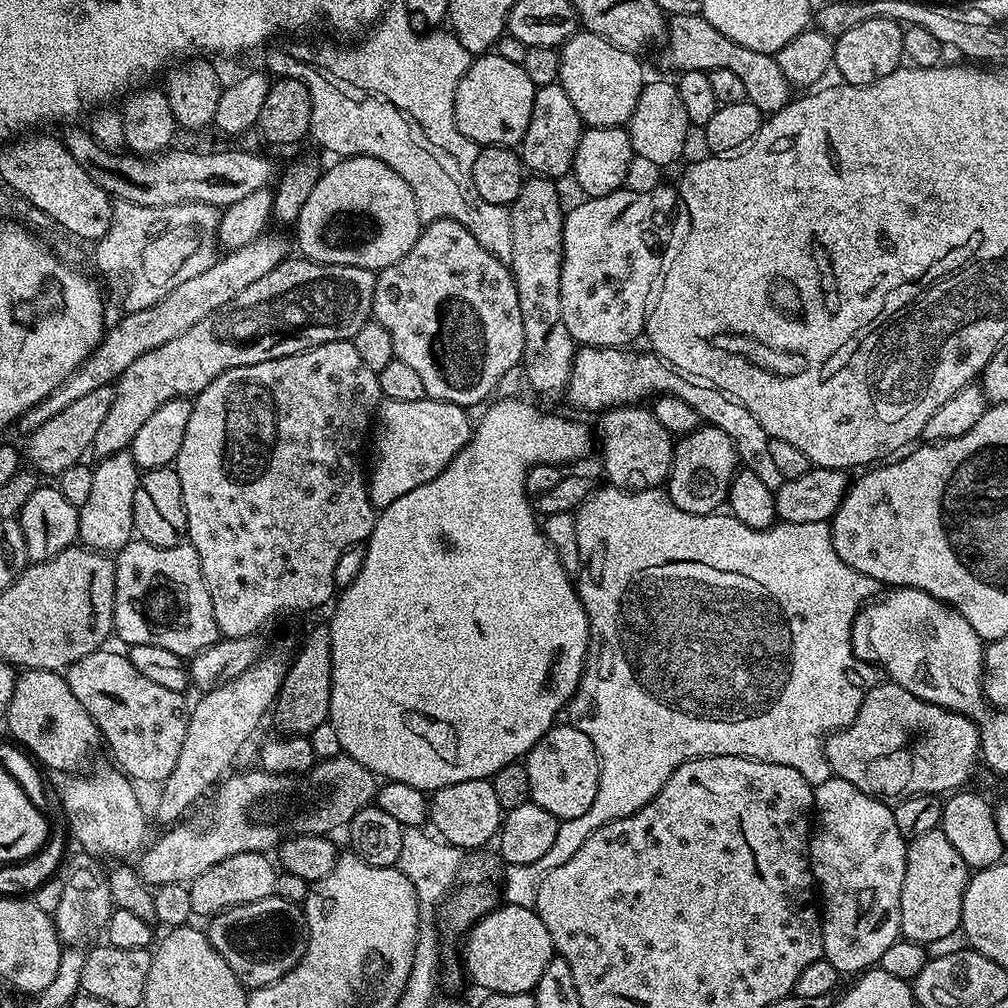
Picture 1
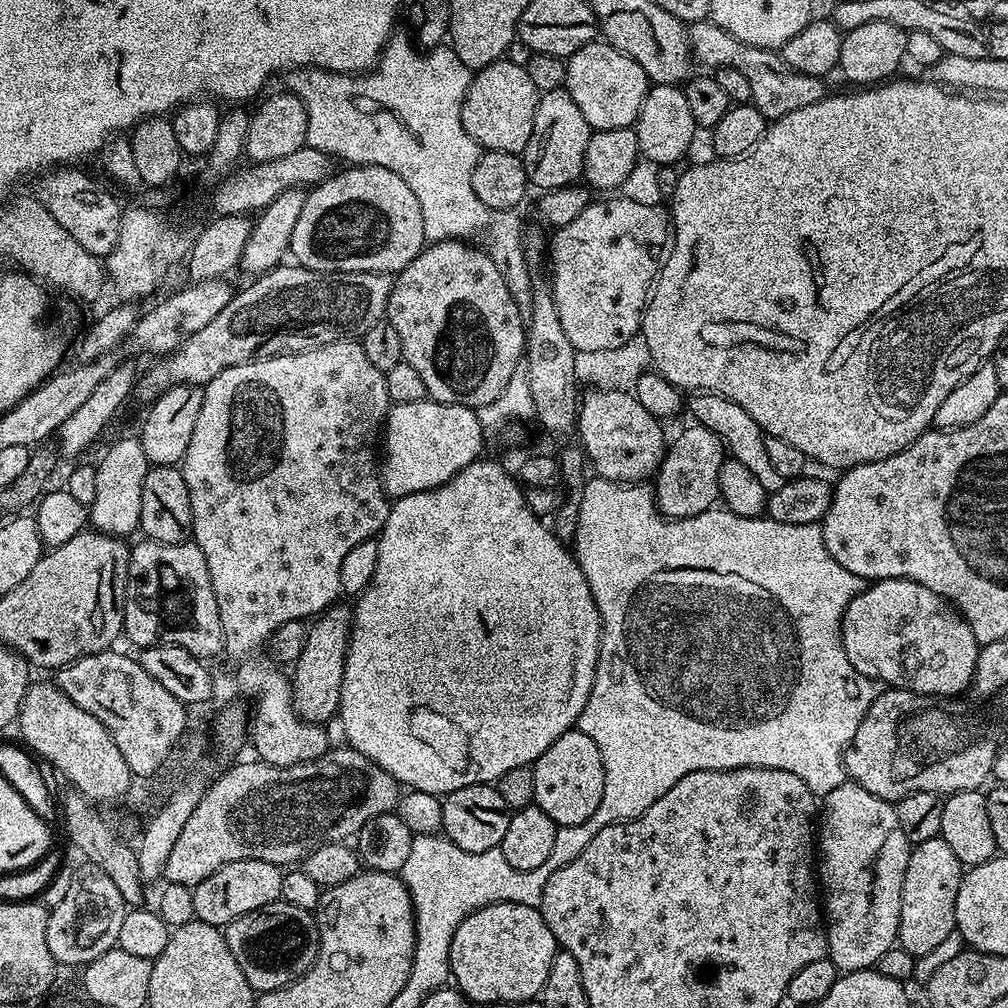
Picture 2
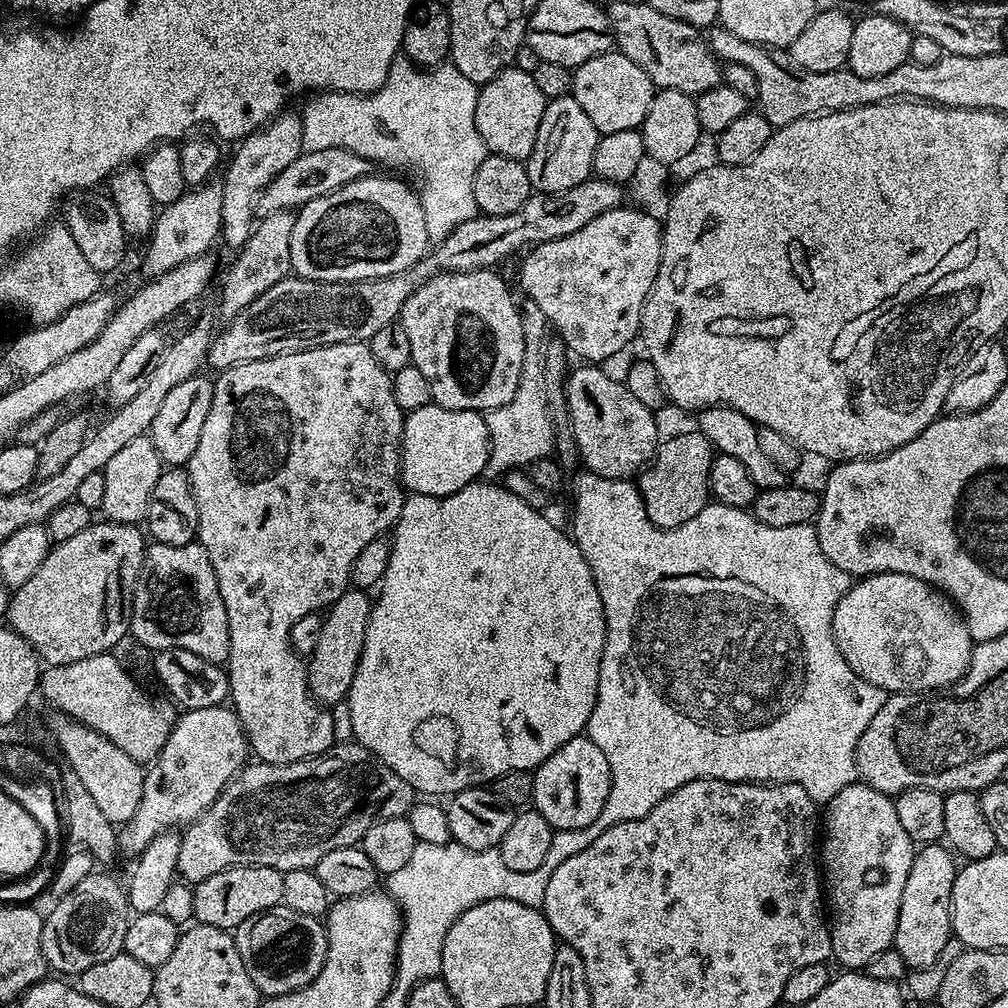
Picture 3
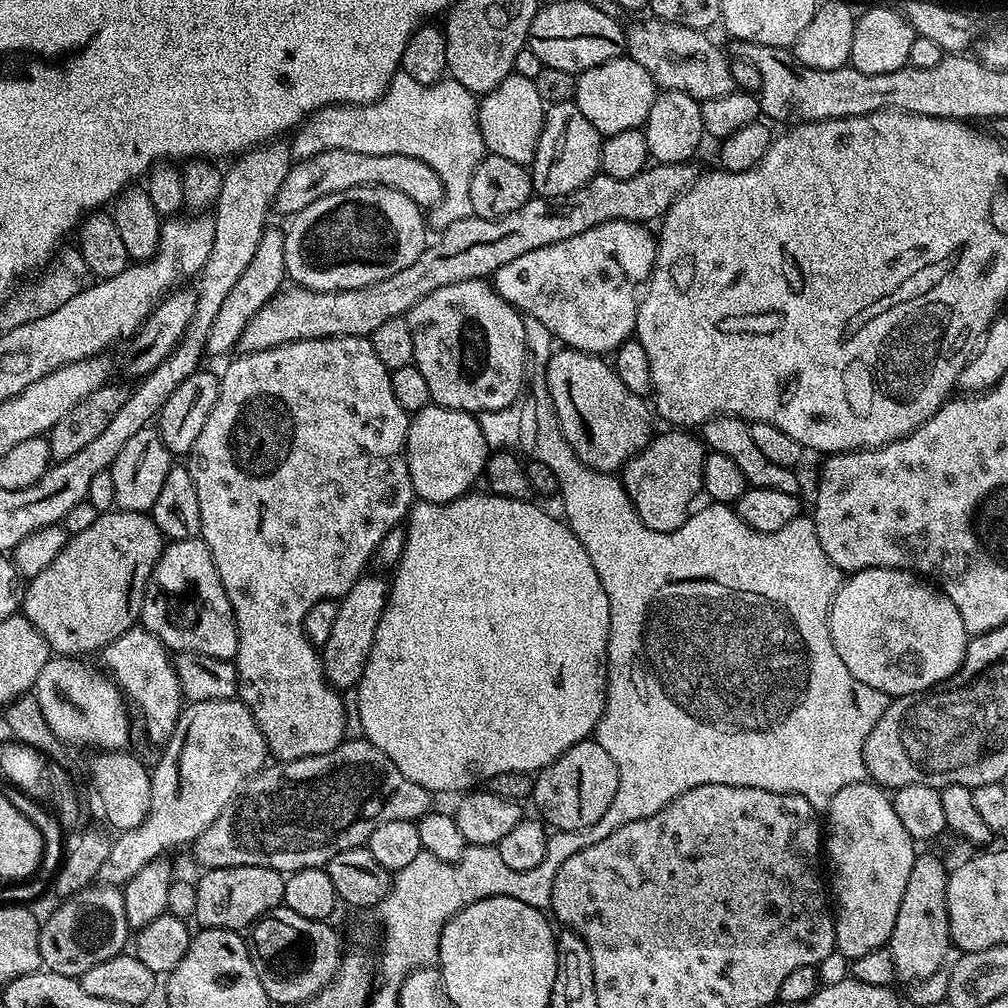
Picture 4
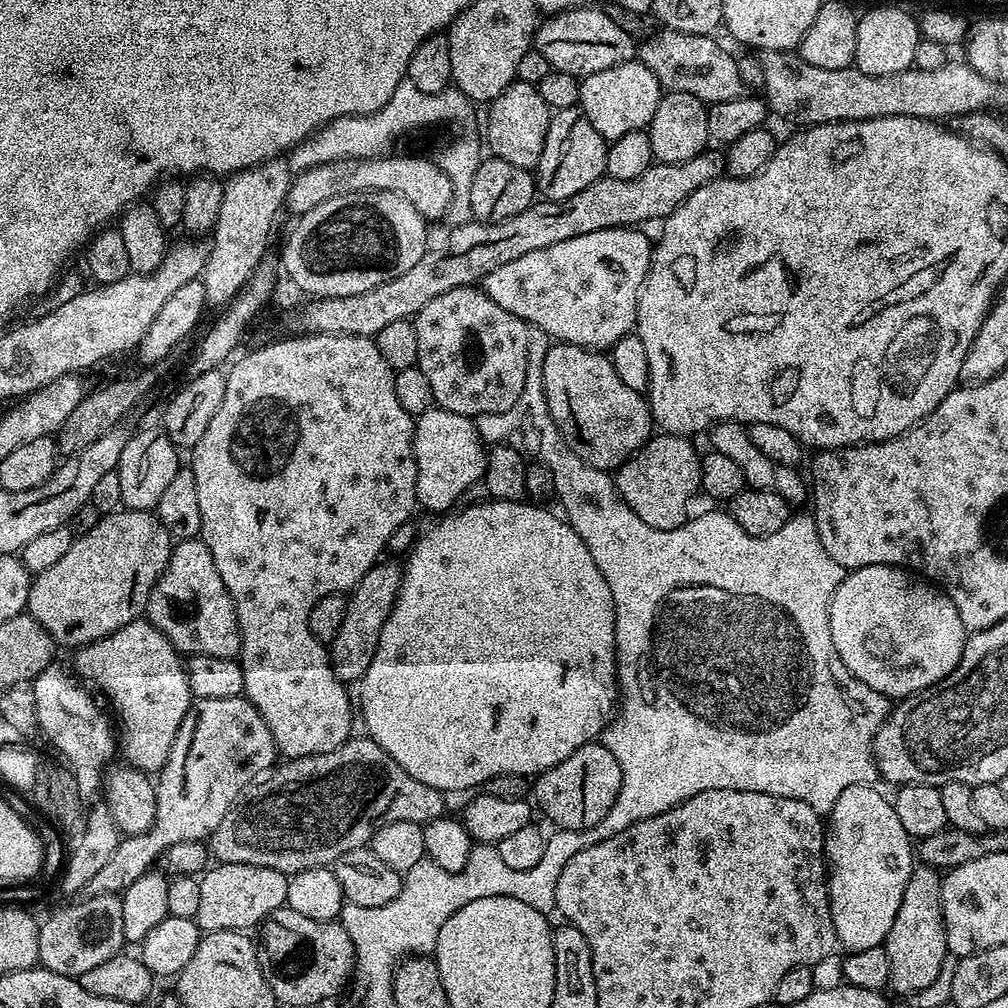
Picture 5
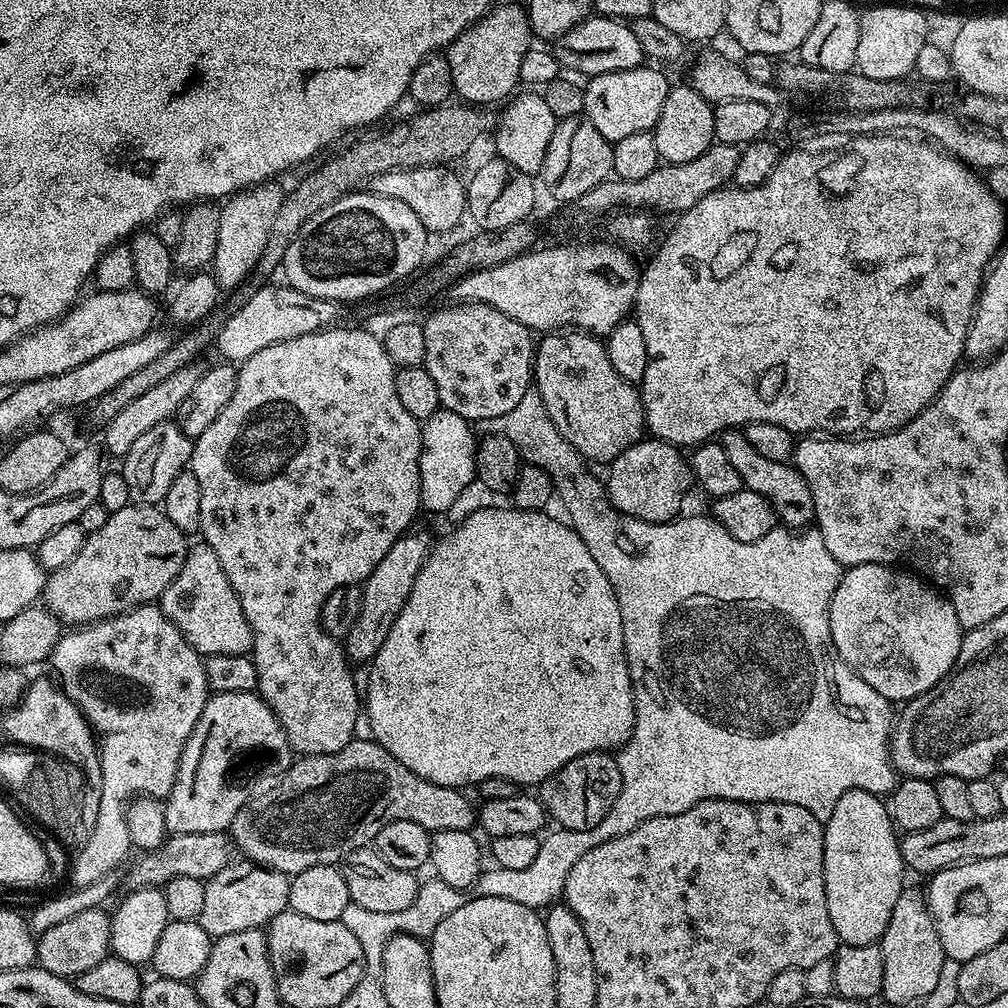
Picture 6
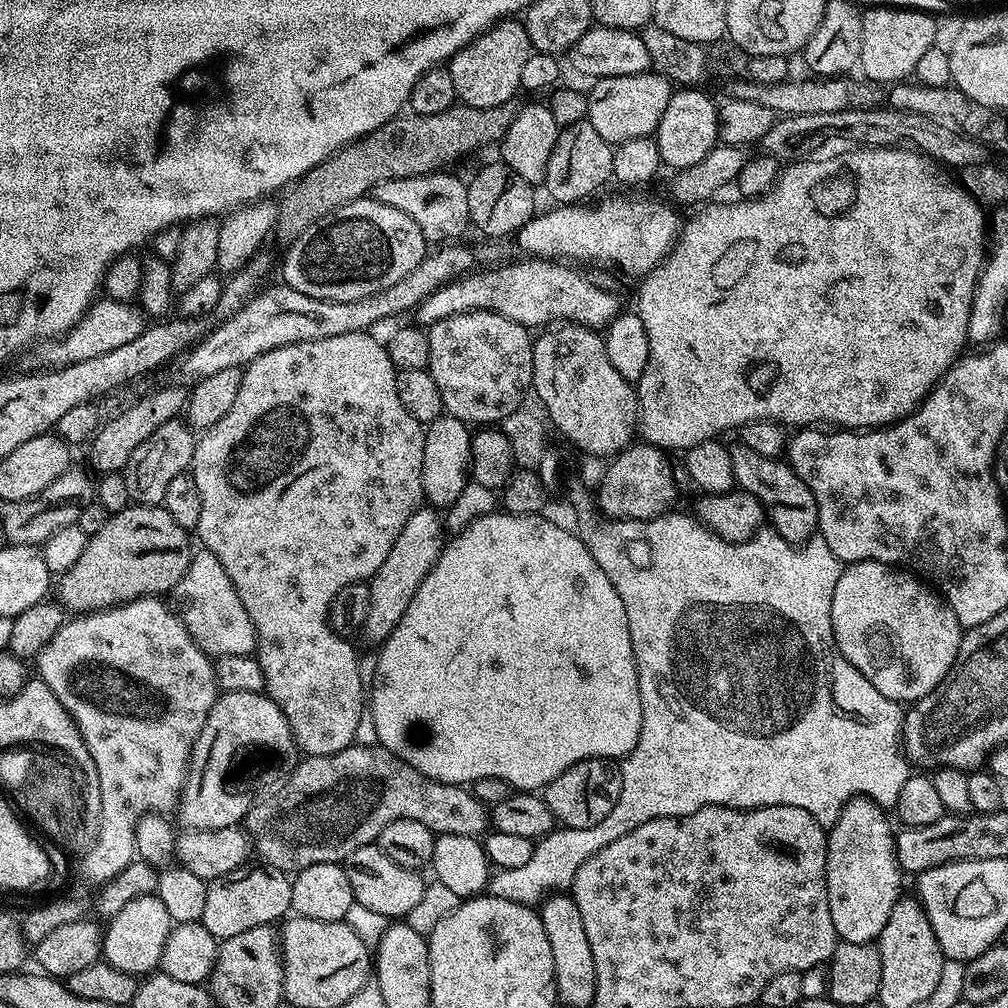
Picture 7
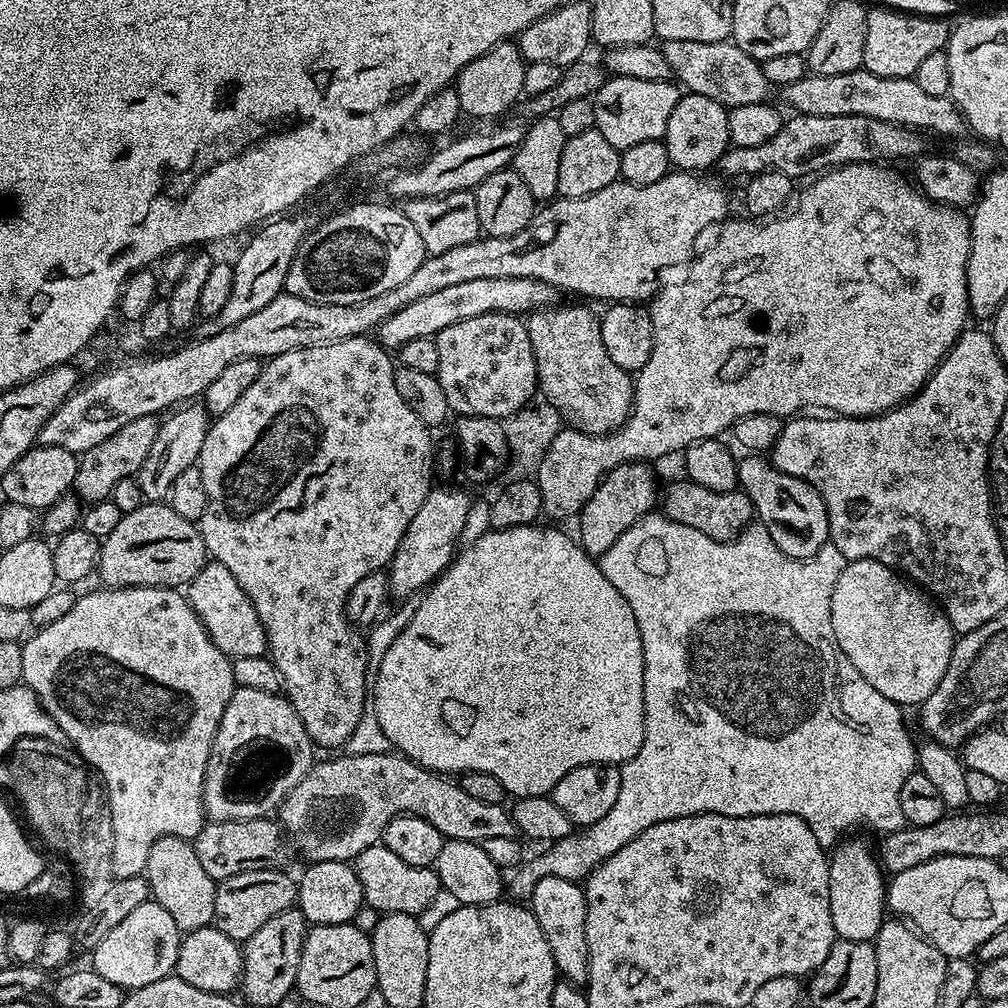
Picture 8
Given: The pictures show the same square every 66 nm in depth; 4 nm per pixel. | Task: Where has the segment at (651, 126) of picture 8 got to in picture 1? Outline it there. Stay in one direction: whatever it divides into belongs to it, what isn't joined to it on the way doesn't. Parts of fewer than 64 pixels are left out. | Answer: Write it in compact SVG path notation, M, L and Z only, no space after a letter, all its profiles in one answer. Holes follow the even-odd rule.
M587 30L577 31L562 45L559 53L558 83L570 96L570 102L574 102L574 110L578 110L585 125L588 128L619 128L627 125L646 83L644 68L639 60L641 57Z

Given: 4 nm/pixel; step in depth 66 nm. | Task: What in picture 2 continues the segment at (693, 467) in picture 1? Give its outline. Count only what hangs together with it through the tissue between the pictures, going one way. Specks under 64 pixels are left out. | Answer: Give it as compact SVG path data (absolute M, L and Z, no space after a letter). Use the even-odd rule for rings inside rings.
M695 422L689 424L689 428L682 429L673 440L671 437L654 477L656 507L673 520L702 514L720 500L718 472L726 458L724 443L709 428Z

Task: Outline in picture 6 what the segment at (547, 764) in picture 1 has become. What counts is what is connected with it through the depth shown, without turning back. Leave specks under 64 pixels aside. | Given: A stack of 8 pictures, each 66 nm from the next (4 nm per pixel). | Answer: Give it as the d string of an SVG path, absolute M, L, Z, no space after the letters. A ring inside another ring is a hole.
M591 752L582 754L566 766L562 766L550 778L538 785L538 799L544 805L545 813L557 820L560 828L590 830L606 818L622 790L620 761L608 752Z

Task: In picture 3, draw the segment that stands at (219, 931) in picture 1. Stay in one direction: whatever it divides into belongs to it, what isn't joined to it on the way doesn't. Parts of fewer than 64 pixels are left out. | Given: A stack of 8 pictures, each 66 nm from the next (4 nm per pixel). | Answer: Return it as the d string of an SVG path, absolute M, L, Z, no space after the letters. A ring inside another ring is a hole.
M277 906L246 918L234 929L238 954L242 954L242 962L246 966L246 974L250 974L250 982L260 991L261 997L281 996L302 990L318 978L322 966L328 957L328 934L325 925L317 917L298 914L298 910L290 910Z

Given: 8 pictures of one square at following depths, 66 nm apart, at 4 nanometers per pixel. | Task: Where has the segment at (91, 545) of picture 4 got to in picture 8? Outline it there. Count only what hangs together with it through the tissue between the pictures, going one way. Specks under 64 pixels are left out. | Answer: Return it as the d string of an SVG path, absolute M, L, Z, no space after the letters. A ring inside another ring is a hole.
M145 502L138 510L123 513L109 536L100 540L100 557L96 560L99 583L105 588L175 588L186 586L209 563L208 547L193 521L174 514L167 502Z

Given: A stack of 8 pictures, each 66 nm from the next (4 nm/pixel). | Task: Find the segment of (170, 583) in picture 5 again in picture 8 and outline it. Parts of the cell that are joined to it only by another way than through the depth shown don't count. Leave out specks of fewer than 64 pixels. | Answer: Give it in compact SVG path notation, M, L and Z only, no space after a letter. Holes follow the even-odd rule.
M209 562L194 579L186 585L188 604L194 610L202 626L208 631L208 637L229 658L254 658L263 656L268 650L266 630L254 610L254 602L246 598L246 590L238 586L238 578L230 574L226 566Z

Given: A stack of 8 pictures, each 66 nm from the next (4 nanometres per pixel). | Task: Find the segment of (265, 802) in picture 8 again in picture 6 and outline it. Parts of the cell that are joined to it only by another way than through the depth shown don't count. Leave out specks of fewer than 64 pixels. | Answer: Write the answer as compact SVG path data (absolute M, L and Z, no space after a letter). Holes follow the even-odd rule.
M218 692L209 695L206 706L202 710L202 714L198 718L198 722L194 726L194 730L186 738L186 744L182 746L182 754L178 762L178 770L174 778L174 786L169 790L166 799L163 801L164 818L168 832L177 832L178 834L202 834L203 832L224 832L231 829L234 818L238 814L238 810L242 810L242 806L250 799L249 793L244 793L244 788L240 783L248 780L251 776L256 776L263 770L267 764L272 764L273 777L279 778L288 773L290 766L294 762L294 753L290 742L286 738L286 734L282 730L282 726L278 722L278 718L270 710L270 706L256 692Z

